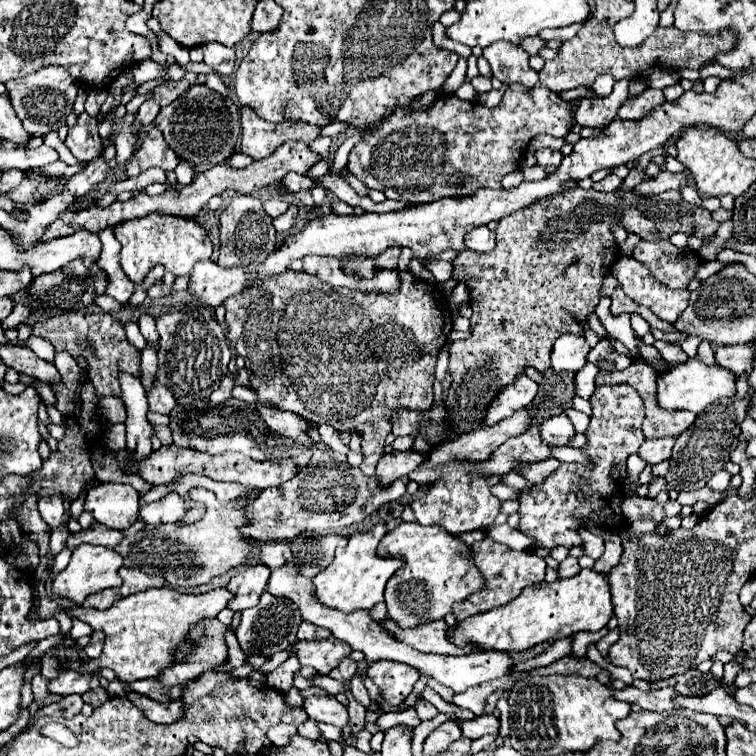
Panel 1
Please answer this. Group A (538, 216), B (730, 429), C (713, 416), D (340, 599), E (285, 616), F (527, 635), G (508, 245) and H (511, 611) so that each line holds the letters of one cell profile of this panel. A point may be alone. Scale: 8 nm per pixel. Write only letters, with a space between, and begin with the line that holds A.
A G
B C
D
E
F H

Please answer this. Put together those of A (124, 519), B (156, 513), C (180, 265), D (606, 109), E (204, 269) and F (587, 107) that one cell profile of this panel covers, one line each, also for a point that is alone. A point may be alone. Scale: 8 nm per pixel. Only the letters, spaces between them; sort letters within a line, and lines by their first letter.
A
B
C
D F
E

